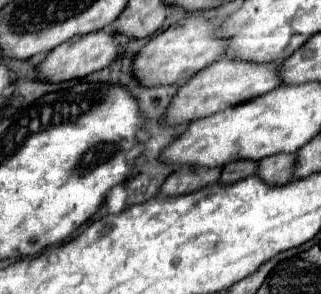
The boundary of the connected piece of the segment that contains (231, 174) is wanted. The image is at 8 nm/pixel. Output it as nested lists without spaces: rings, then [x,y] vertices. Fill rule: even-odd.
[[[238,160],[232,162],[228,166],[222,168],[222,176],[220,176],[220,184],[234,184],[240,178],[248,178],[256,172],[256,162],[252,160]]]

